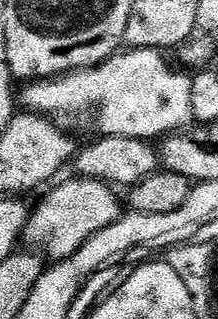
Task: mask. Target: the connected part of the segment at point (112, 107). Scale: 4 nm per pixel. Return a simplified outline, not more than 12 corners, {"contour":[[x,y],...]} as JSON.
{"contour":[[158,48],[23,85],[61,126],[149,142],[193,123],[192,76]]}

